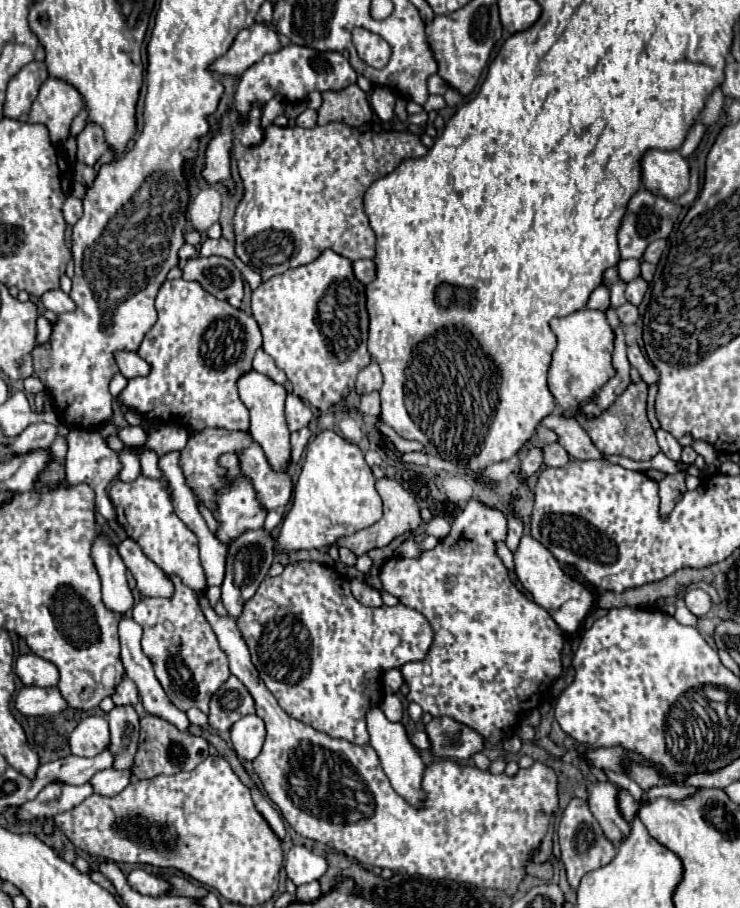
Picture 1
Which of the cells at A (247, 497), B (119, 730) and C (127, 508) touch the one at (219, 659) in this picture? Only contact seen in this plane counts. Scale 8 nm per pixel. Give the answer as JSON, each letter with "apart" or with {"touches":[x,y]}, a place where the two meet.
{"A":"apart","B":"apart","C":{"touches":[184,582]}}

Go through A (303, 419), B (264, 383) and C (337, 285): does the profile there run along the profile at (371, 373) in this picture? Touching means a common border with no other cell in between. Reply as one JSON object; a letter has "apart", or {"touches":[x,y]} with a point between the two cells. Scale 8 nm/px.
{"A":"apart","B":"apart","C":{"touches":[359,372]}}

